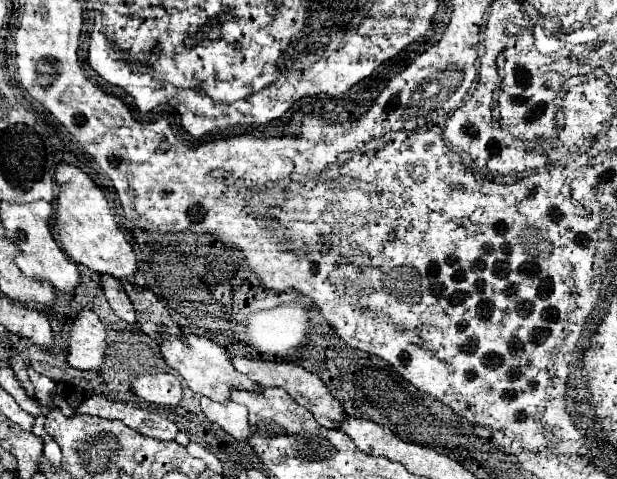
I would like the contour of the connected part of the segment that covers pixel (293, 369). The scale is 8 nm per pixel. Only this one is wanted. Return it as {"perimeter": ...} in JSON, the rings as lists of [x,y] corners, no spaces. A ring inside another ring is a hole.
{"perimeter":[[[230,355],[230,361],[232,365],[236,367],[236,371],[248,375],[254,383],[258,385],[266,385],[266,387],[282,387],[286,393],[290,393],[290,397],[294,397],[294,401],[298,401],[302,407],[306,407],[314,417],[316,421],[322,425],[322,427],[330,427],[334,429],[336,423],[340,423],[346,413],[344,413],[344,407],[328,393],[326,385],[322,383],[322,379],[294,363],[288,363],[288,361],[282,361],[282,363],[274,363],[274,361],[256,361],[256,359],[246,359],[246,357],[236,357],[236,355]]]}

